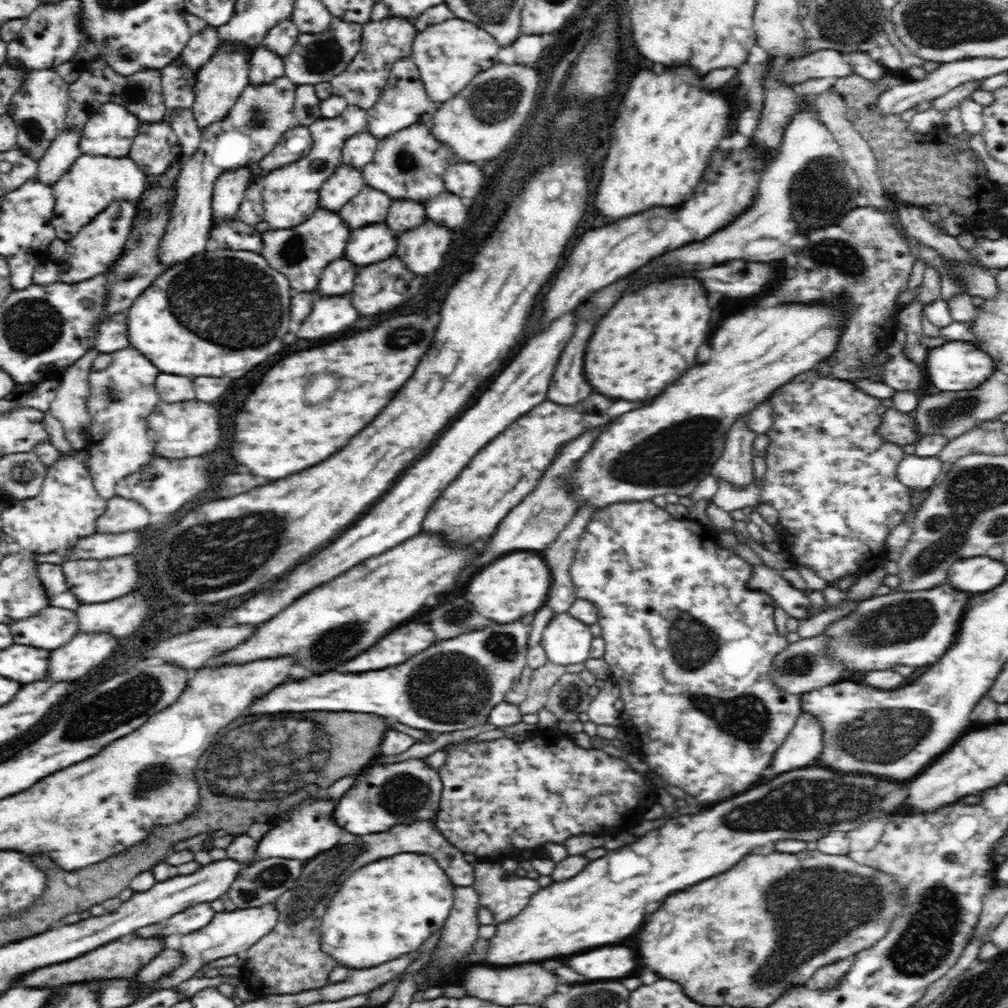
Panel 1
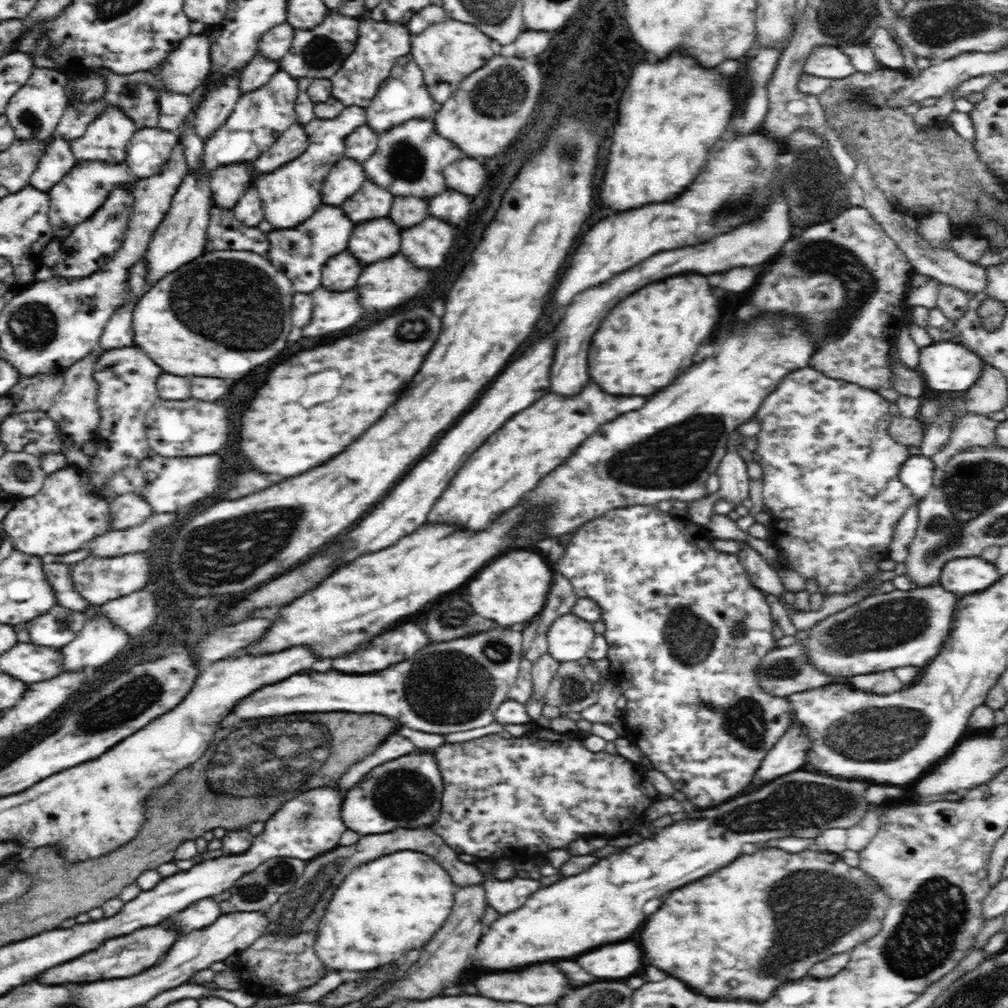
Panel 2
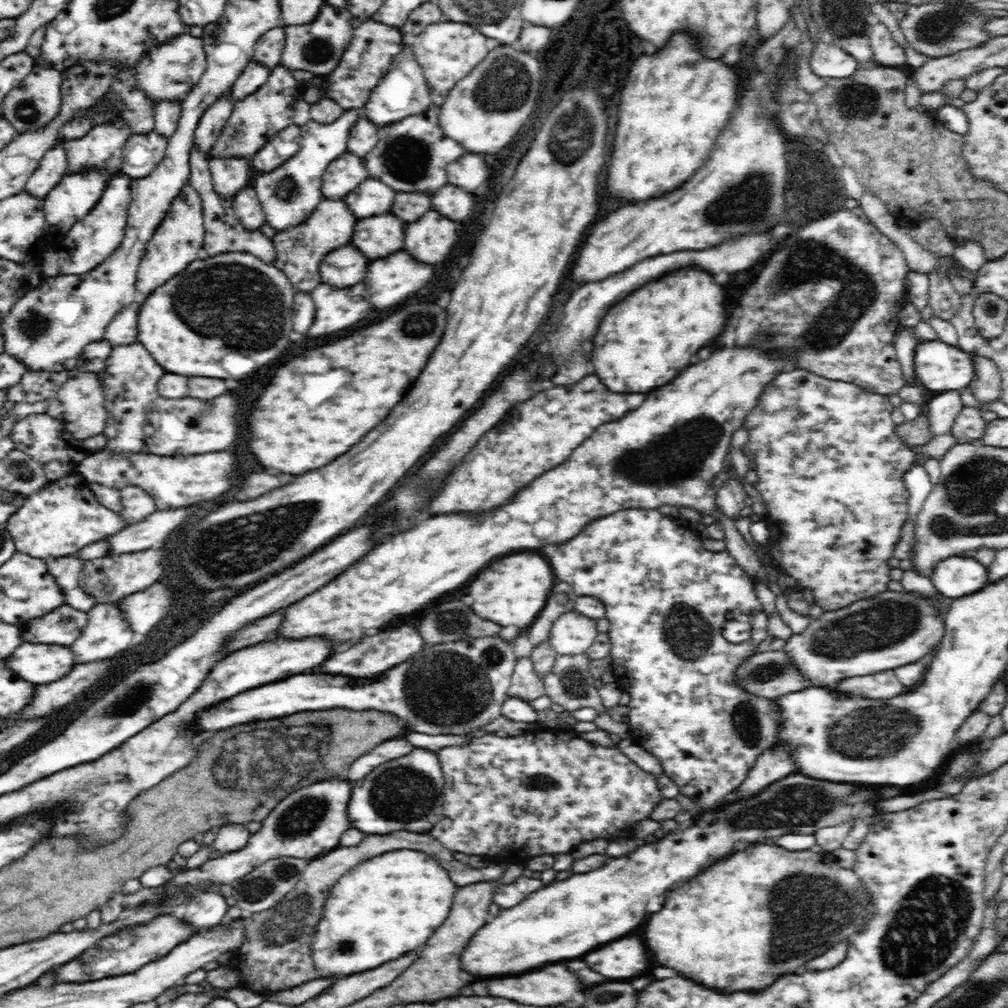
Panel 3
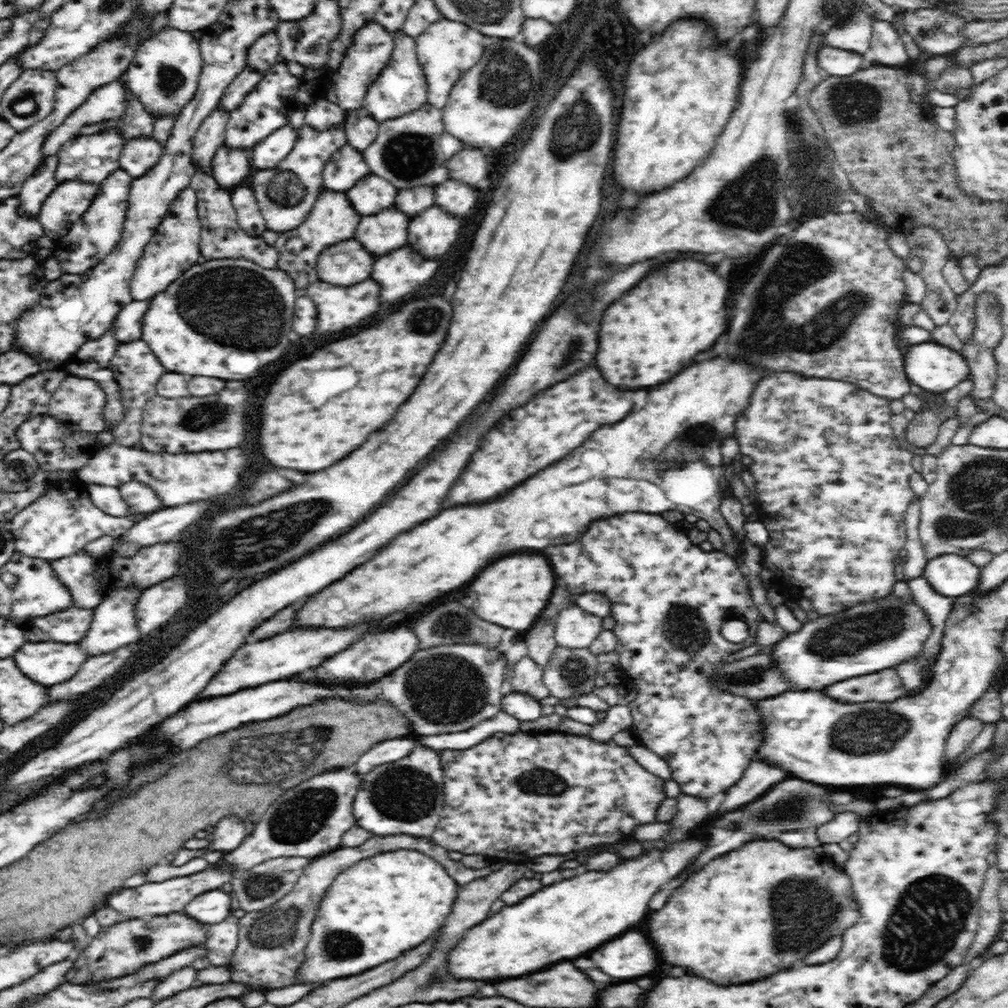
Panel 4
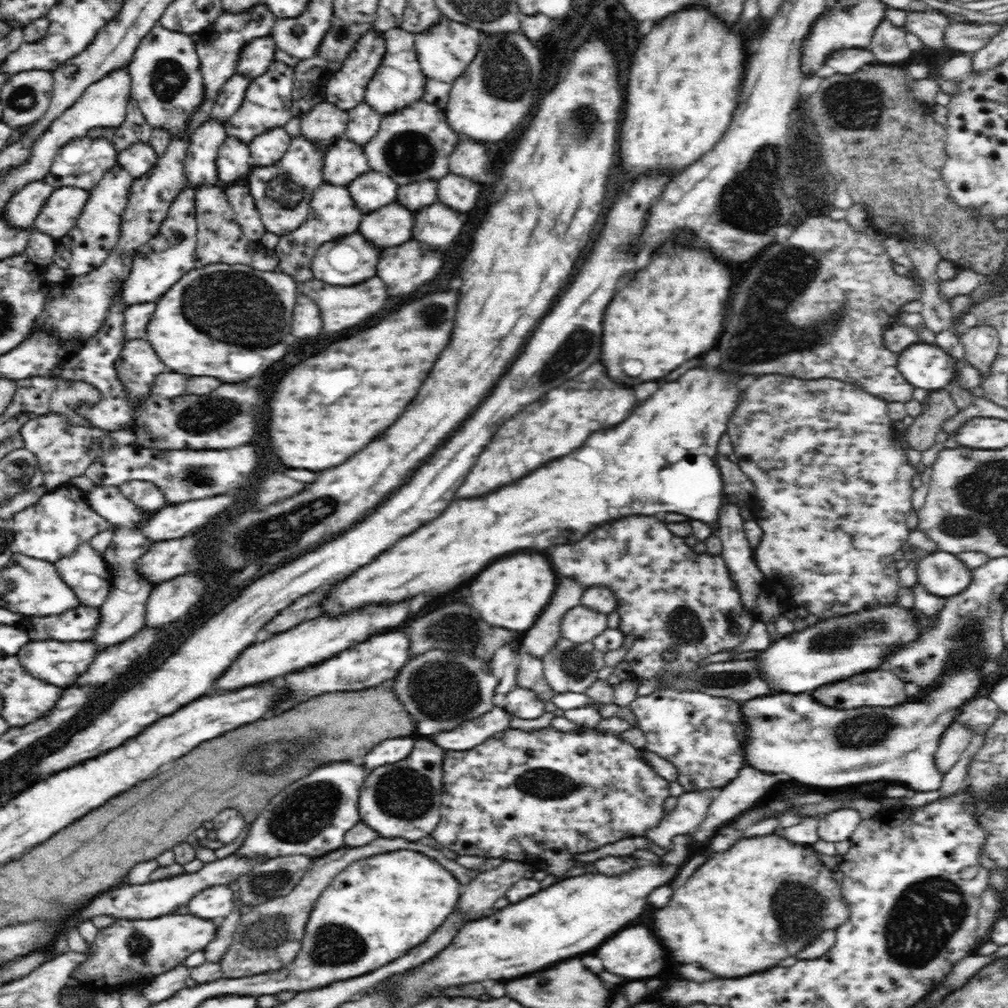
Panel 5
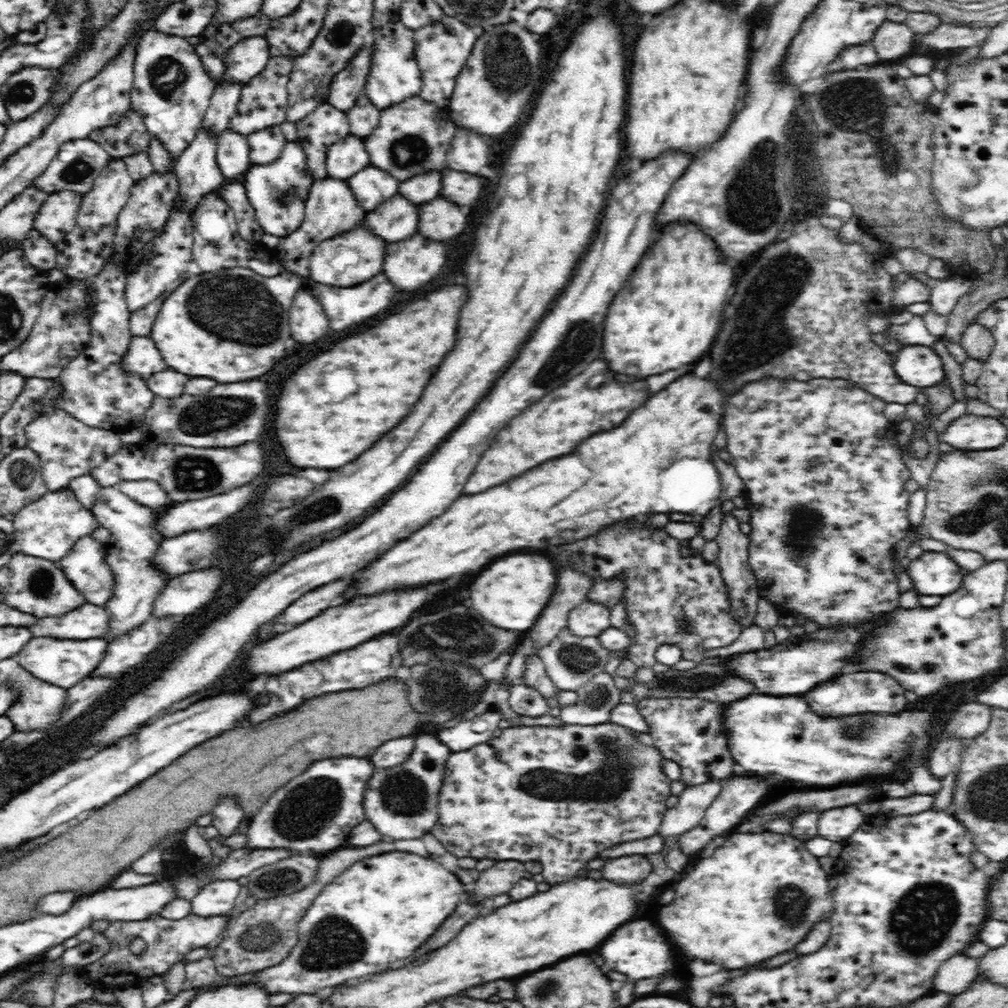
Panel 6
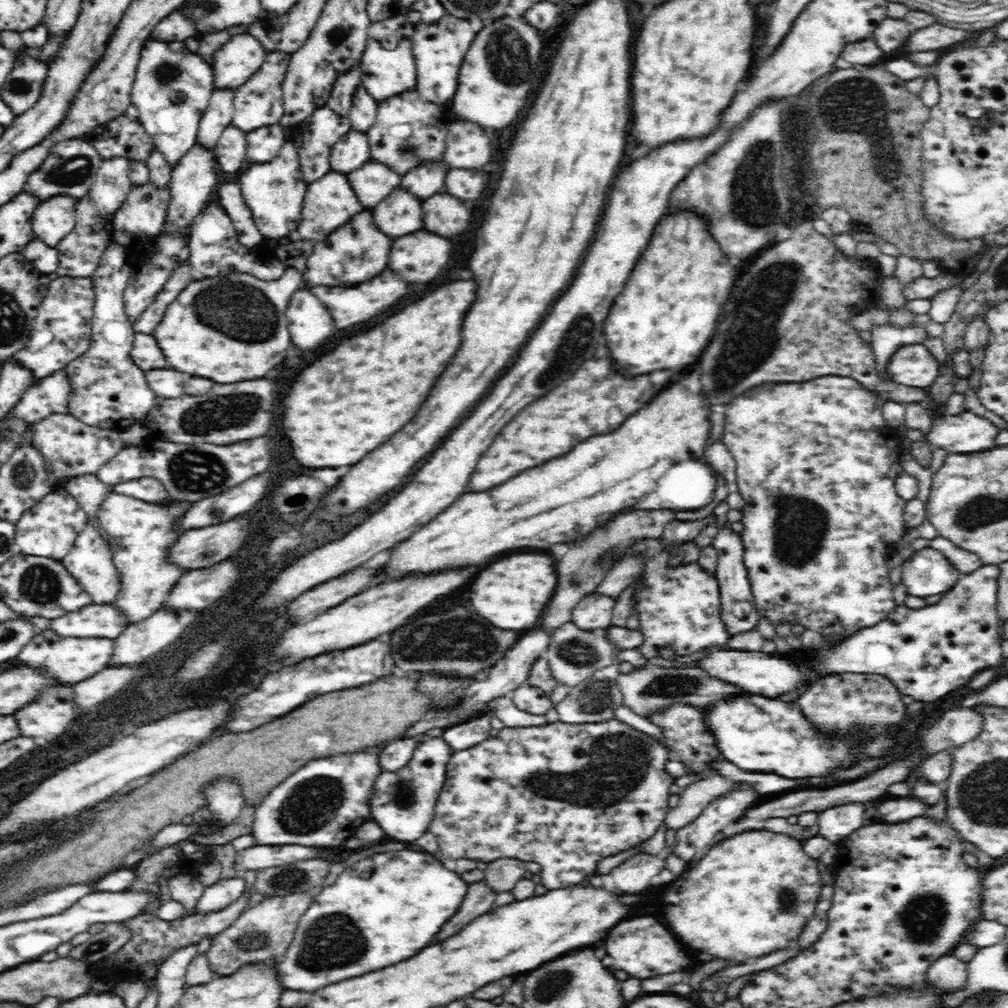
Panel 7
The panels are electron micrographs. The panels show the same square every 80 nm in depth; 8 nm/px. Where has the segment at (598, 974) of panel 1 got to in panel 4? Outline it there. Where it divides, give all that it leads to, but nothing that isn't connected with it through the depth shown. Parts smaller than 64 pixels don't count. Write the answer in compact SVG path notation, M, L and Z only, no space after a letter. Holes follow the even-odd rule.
M624 932L594 950L590 958L612 978L640 978L658 968L658 956L642 932Z

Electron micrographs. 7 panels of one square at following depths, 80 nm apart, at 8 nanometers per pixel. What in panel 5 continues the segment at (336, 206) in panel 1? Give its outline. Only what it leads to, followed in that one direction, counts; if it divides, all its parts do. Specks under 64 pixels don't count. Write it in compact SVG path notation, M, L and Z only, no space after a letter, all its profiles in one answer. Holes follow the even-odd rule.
M340 138L328 149L321 170L324 181L336 186L348 186L354 178L358 178L356 174L364 174L370 170L360 144L355 144L348 138Z

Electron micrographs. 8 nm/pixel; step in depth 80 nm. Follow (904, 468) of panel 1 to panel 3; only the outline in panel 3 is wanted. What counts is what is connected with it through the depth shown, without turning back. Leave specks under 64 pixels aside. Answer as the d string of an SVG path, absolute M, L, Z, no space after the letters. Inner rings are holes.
M912 464L910 470L903 474L904 485L909 490L908 523L916 526L915 520L922 510L926 497L930 494L933 484L920 464Z

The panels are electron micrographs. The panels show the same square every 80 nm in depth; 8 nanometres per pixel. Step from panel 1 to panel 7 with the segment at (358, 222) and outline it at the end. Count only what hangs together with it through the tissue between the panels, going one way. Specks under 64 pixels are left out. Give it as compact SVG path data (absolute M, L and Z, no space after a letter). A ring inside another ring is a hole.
M364 164L348 178L362 204L376 204L392 190L392 186L400 186L400 176L390 172L390 168L382 168L382 164Z

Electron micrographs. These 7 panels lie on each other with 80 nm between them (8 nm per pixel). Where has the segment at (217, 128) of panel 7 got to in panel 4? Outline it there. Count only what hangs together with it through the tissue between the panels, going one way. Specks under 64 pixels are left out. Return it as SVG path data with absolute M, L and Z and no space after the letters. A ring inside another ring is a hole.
M246 67L228 84L228 88L226 88L220 100L218 109L224 109L228 113L234 112L236 108L239 108L243 104L245 97L251 91L254 91L258 82L262 80L262 76L264 76L264 73Z

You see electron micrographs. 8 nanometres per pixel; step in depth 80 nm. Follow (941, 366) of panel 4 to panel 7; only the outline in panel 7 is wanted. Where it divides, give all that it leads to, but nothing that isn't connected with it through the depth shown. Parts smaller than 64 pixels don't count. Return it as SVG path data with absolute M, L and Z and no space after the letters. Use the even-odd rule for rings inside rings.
M922 344L901 346L887 362L892 382L906 387L926 388L937 379L940 362Z

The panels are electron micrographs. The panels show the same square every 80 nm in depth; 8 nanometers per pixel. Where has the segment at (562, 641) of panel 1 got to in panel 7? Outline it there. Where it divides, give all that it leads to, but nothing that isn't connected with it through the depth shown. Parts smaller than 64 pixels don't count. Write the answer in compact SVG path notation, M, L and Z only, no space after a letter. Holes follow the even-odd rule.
M598 592L582 598L571 612L571 622L583 631L594 631L594 628L606 628L610 624L612 611L617 600Z

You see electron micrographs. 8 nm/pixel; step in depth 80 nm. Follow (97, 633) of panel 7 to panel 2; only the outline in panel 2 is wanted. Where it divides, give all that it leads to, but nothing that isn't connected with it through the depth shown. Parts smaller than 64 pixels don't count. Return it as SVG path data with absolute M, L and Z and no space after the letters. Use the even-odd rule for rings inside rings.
M54 606L48 614L42 614L26 624L18 624L16 634L20 642L30 642L38 646L62 648L78 636L87 617L82 612L70 612L68 608Z

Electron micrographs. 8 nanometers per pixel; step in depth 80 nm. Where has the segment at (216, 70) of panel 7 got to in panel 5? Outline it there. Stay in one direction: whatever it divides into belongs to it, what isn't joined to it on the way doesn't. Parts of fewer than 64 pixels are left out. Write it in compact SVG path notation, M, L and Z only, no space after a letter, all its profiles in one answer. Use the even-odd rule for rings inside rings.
M270 36L256 37L246 42L246 46L238 54L234 73L240 73L248 79L260 76L274 61L274 52L277 49Z

